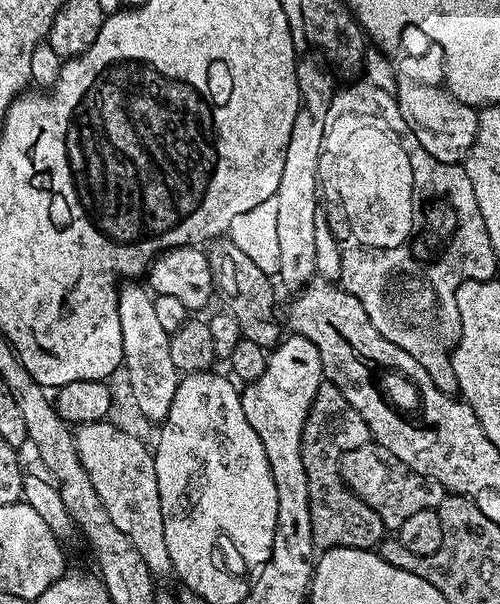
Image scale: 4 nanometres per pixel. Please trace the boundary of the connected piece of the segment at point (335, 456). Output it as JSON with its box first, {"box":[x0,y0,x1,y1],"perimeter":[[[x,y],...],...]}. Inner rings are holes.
{"box":[300,382,385,549],"perimeter":[[[330,382],[320,384],[316,400],[308,410],[308,416],[302,429],[300,448],[302,465],[306,469],[308,486],[308,508],[312,526],[312,545],[316,549],[333,547],[353,547],[354,549],[376,549],[381,539],[385,538],[384,522],[362,501],[352,494],[340,476],[340,458],[350,449],[373,442],[366,421],[358,414],[358,409],[342,397],[338,388]]]}

